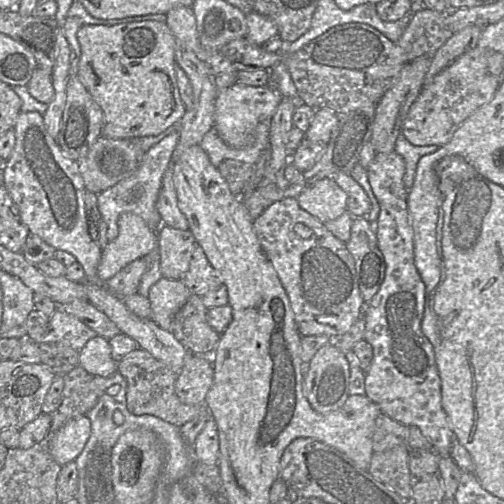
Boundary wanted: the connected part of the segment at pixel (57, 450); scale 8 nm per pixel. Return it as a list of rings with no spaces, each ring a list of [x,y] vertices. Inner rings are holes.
[[[86,415],[69,420],[51,437],[50,453],[53,459],[60,466],[75,461],[90,433],[90,420]]]

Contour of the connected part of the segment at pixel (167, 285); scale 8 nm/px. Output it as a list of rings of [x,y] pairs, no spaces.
[[[162,276],[149,290],[151,319],[161,329],[169,331],[176,313],[184,306],[191,294],[181,280]]]

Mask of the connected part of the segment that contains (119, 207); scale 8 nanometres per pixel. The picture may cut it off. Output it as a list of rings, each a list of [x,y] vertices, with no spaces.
[[[179,123],[178,130],[164,137],[161,141],[153,145],[146,153],[144,153],[139,167],[130,177],[118,182],[114,186],[109,187],[108,189],[97,194],[98,209],[104,222],[107,225],[107,239],[109,242],[117,237],[118,218],[124,212],[132,212],[140,216],[146,222],[146,224],[154,231],[159,231],[161,225],[164,225],[160,217],[160,214],[156,209],[156,202],[162,185],[162,177],[171,163],[173,152],[178,143],[178,139]]]

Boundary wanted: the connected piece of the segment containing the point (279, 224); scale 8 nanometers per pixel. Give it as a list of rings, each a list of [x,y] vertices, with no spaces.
[[[282,198],[271,204],[254,220],[254,230],[287,293],[302,337],[326,335],[334,339],[347,333],[362,315],[364,301],[346,243],[303,210],[296,198]]]

